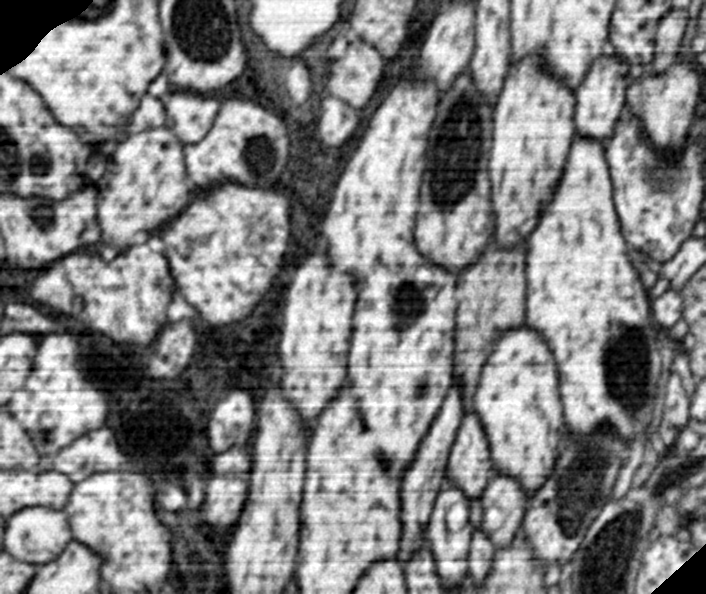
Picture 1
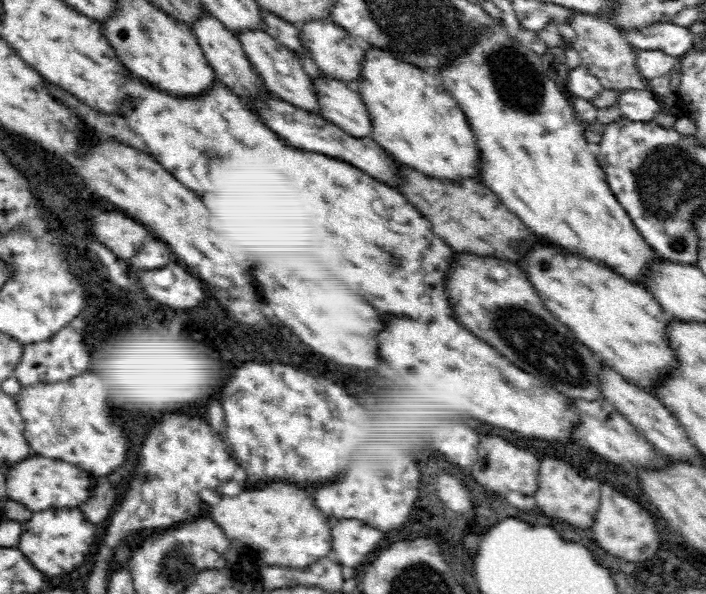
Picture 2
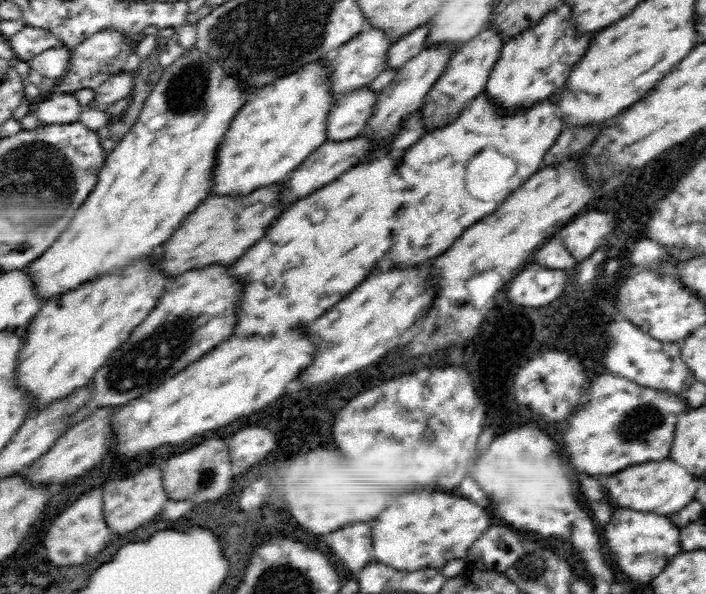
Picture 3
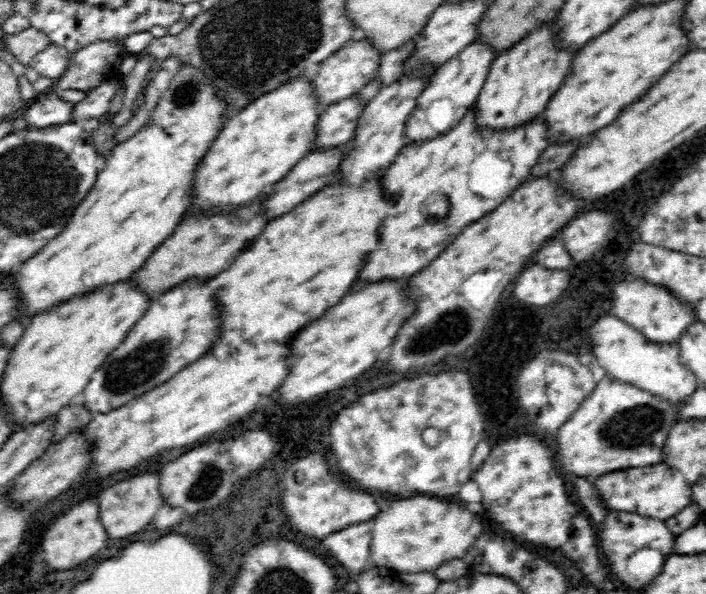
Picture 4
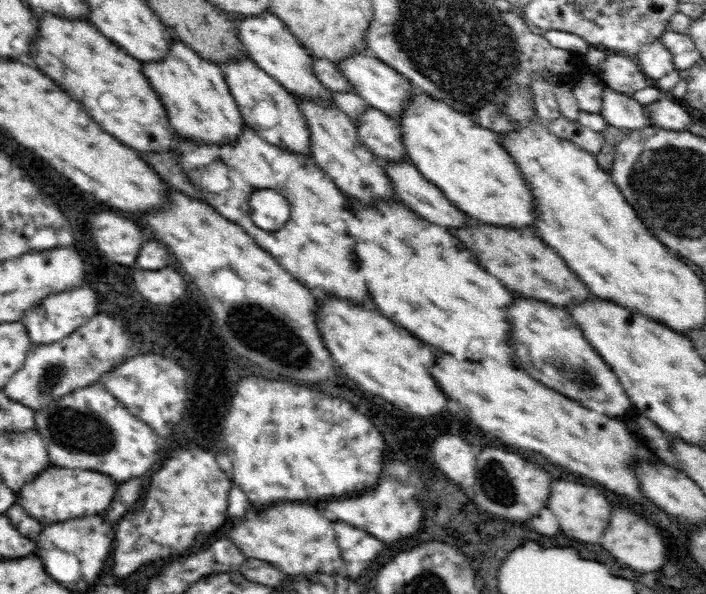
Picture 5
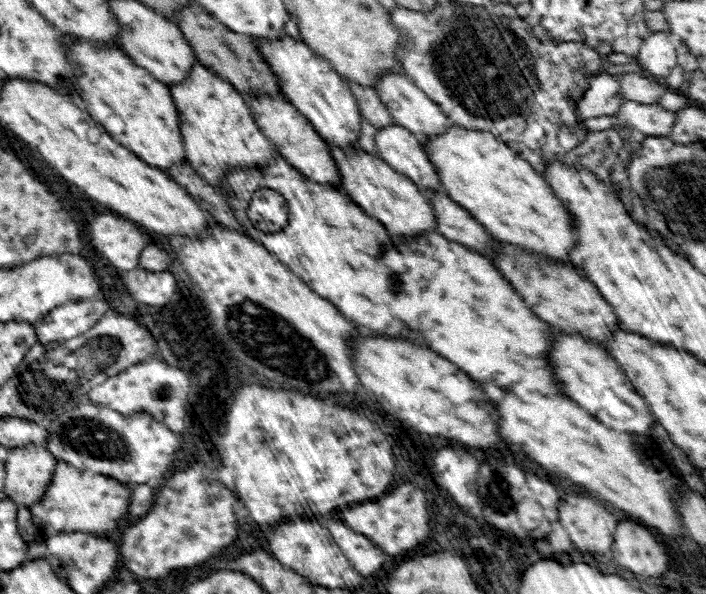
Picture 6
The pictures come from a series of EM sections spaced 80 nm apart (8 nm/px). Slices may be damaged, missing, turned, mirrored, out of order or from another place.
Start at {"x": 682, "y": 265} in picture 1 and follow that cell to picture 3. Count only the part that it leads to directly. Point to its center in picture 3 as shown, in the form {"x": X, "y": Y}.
{"x": 57, "y": 108}

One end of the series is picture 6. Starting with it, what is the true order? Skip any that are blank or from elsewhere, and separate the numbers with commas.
6, 5, 4, 3, 2, 1

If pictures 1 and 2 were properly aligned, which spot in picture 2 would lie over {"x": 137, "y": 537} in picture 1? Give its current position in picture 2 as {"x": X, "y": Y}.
{"x": 31, "y": 263}

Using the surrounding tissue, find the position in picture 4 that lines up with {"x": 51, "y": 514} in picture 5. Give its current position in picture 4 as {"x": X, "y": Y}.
{"x": 654, "y": 514}

